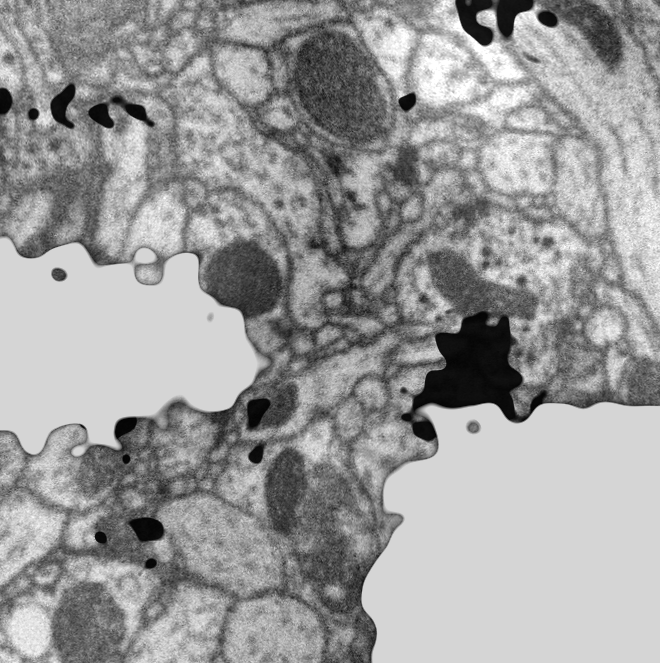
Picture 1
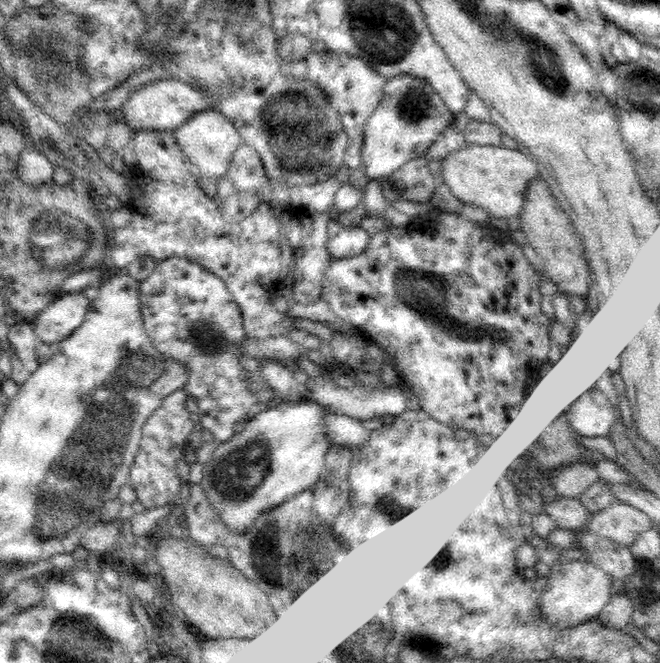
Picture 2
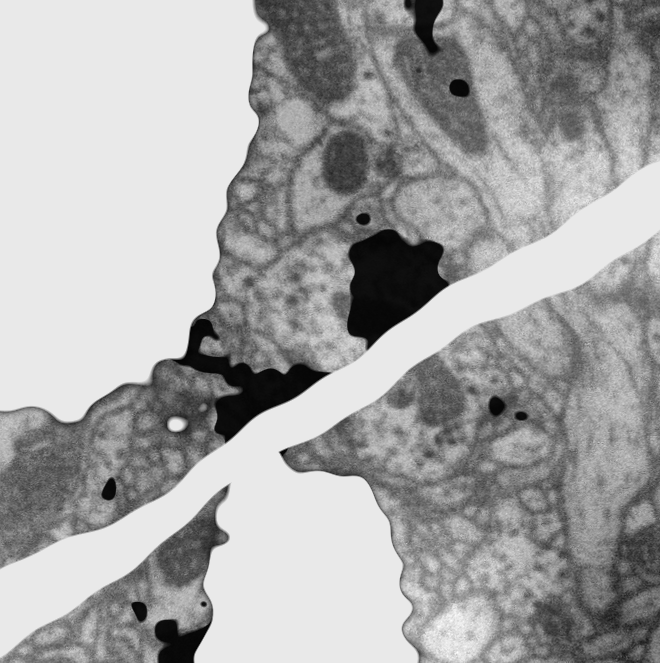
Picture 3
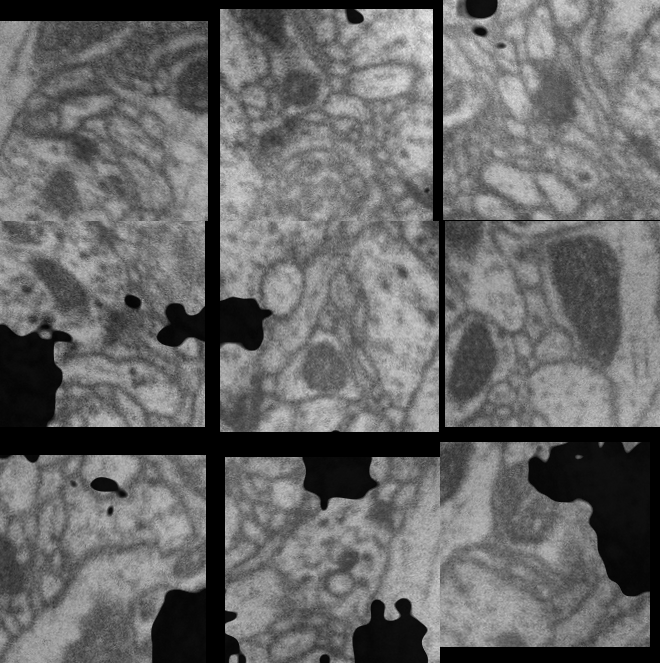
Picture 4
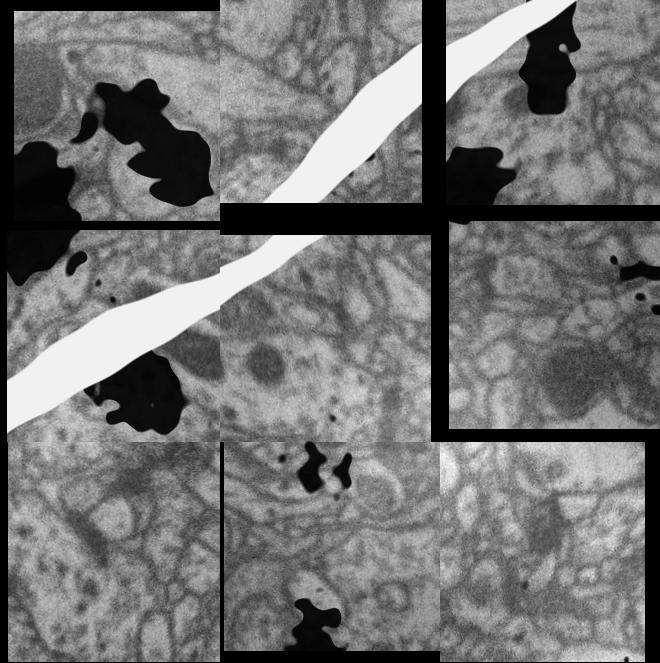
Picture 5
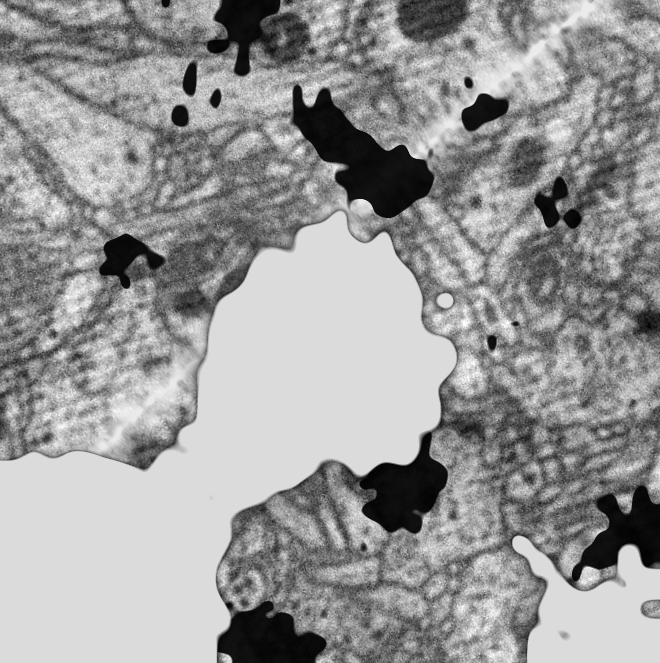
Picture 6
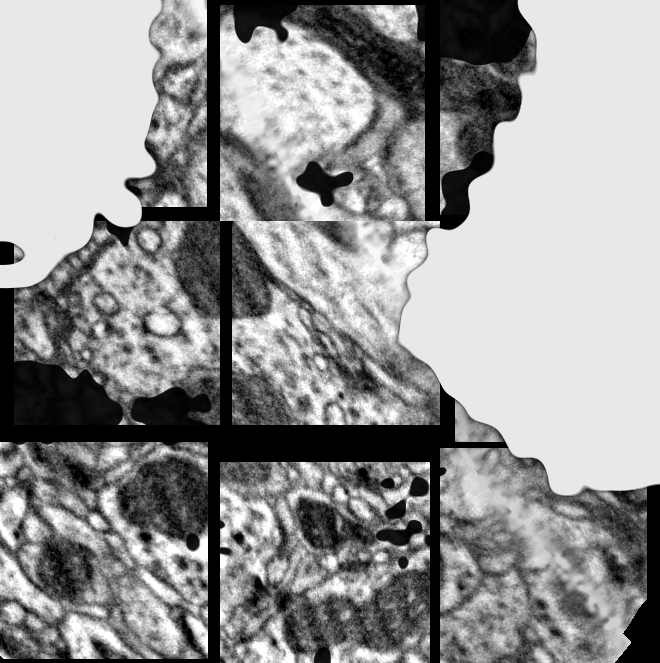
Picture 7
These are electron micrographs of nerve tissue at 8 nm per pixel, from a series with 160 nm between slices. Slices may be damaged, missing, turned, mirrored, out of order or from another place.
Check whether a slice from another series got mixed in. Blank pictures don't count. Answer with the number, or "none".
7

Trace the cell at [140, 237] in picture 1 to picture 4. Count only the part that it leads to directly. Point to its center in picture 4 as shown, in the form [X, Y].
[79, 661]

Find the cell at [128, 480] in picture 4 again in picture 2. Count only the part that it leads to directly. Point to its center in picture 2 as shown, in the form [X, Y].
[65, 314]

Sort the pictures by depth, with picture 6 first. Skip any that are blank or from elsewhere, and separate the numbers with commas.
6, 5, 4, 3, 2, 1

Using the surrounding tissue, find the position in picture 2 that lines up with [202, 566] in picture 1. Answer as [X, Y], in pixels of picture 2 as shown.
[185, 604]

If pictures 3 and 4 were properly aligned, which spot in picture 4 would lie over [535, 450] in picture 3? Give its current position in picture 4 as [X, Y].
[160, 388]

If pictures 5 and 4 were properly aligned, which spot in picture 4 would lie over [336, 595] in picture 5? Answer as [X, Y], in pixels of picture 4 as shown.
[126, 484]

